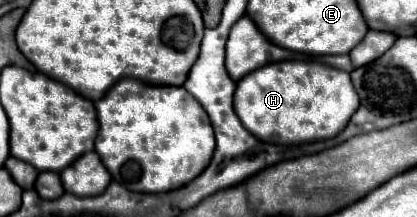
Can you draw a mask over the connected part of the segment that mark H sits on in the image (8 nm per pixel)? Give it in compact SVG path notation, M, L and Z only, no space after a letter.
M277 62L251 72L237 82L235 114L259 140L277 146L297 146L331 140L359 108L359 96L347 72L317 62Z

